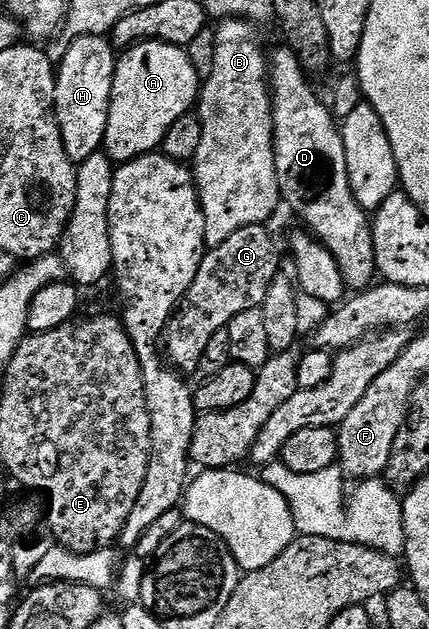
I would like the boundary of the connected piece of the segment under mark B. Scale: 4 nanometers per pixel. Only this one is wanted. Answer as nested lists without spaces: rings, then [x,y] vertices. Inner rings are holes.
[[[227,18],[222,21],[220,28],[214,29],[215,53],[213,54],[213,70],[202,81],[199,99],[197,101],[197,115],[203,121],[203,133],[201,134],[201,147],[197,150],[193,161],[193,175],[195,188],[199,191],[201,210],[205,214],[205,242],[208,249],[221,246],[229,234],[234,234],[241,226],[250,224],[268,223],[267,219],[281,208],[281,197],[279,194],[279,175],[277,174],[277,162],[275,161],[275,123],[273,122],[273,106],[271,105],[271,82],[269,79],[269,48],[263,45],[263,36],[259,33],[258,23],[244,20],[242,18]]]

